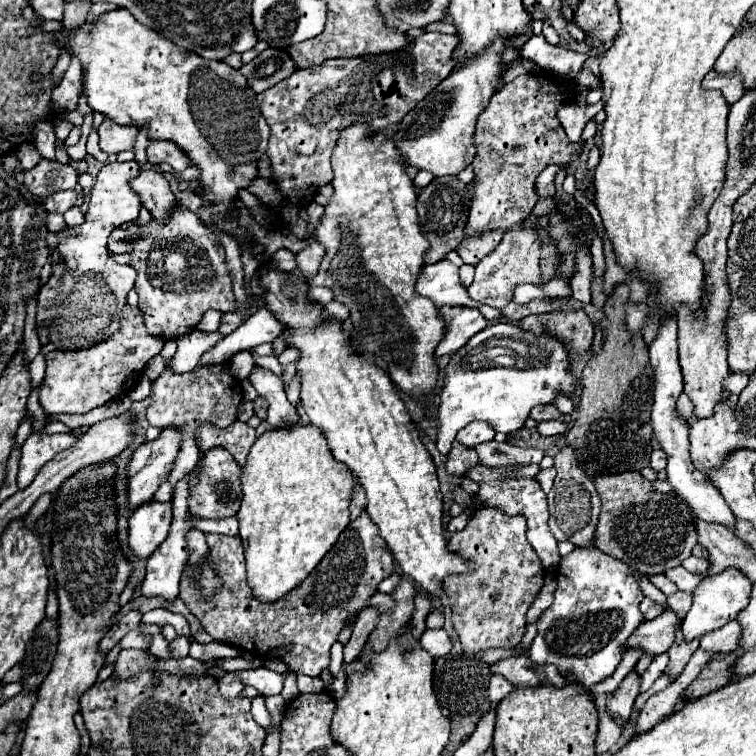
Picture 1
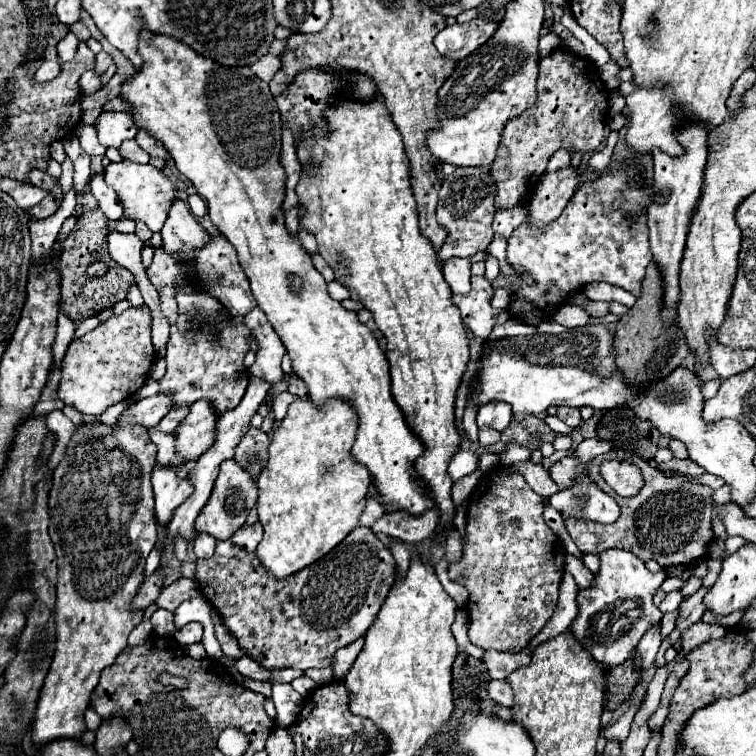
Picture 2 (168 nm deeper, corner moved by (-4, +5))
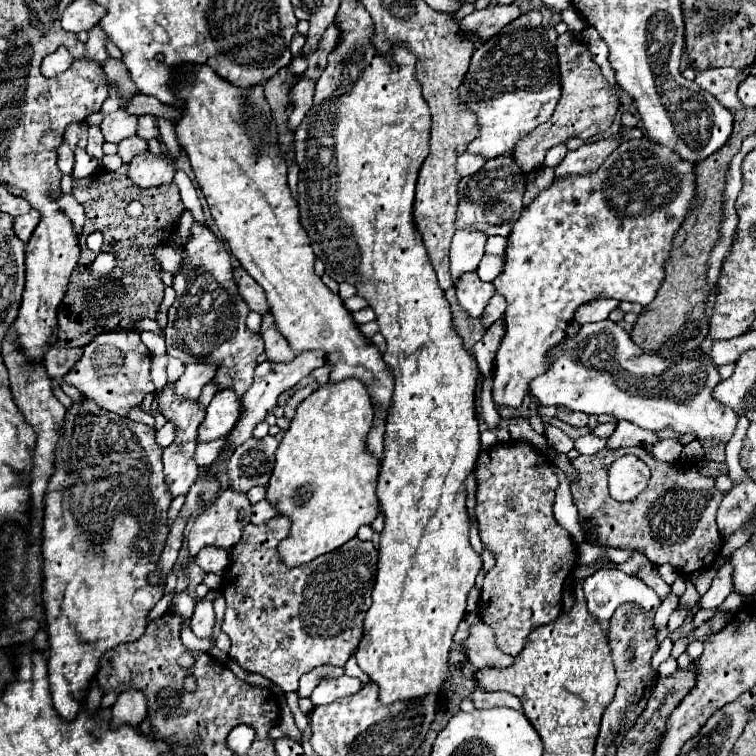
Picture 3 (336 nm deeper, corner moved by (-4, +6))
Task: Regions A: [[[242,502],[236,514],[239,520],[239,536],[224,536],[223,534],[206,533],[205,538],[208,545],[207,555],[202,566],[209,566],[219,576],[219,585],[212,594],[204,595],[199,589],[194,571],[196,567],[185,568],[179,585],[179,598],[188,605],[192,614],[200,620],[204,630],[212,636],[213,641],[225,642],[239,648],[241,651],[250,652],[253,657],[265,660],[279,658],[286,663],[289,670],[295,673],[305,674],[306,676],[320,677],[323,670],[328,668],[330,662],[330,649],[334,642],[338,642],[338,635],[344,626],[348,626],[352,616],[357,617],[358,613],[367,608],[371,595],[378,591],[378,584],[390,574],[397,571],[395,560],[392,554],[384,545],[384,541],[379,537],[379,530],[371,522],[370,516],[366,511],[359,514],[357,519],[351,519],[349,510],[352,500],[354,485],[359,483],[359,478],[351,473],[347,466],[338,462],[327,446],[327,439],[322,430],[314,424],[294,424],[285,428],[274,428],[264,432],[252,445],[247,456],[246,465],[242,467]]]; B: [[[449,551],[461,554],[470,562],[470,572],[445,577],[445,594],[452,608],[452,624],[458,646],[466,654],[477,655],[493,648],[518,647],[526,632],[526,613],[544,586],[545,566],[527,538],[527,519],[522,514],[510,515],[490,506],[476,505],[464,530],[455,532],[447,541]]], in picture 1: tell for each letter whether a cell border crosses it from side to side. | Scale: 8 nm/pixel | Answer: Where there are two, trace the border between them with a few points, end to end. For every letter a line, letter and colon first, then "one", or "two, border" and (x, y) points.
A: two, border (352, 520), (306, 577), (282, 597), (268, 602), (259, 601), (246, 581), (239, 536)
B: one

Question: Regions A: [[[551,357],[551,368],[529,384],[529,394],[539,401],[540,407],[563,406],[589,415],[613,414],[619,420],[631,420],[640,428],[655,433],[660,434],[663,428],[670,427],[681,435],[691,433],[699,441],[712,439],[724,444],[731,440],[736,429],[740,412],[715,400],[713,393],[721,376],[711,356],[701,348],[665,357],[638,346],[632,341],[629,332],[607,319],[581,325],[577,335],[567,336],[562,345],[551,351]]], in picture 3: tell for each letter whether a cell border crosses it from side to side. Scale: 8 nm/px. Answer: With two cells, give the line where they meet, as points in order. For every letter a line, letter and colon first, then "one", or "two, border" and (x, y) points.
A: one

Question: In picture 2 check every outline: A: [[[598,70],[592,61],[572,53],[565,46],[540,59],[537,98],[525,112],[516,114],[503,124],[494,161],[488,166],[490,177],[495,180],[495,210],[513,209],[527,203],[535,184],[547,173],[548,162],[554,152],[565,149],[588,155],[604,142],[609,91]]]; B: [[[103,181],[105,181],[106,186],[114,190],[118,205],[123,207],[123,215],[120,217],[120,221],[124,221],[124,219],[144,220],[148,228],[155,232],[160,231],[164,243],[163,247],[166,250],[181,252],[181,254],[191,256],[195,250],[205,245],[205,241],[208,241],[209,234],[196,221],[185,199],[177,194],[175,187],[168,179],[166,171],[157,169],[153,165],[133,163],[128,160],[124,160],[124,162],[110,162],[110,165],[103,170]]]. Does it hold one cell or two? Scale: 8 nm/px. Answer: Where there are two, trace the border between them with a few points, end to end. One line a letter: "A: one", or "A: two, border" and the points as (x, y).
A: one
B: two, border (176, 193), (170, 200), (160, 230)

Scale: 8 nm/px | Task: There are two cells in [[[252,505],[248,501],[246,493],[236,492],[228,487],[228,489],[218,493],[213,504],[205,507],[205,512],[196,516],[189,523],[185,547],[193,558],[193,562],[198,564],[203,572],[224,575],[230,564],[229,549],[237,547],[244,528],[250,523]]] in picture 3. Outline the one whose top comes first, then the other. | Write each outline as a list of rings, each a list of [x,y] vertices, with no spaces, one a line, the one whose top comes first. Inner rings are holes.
[[[230,487],[224,491],[220,491],[214,503],[210,504],[209,507],[205,507],[205,512],[196,516],[189,523],[185,544],[189,555],[194,559],[198,551],[201,551],[205,547],[218,547],[223,549],[223,551],[229,551],[229,549],[237,547],[244,528],[250,523],[252,505],[248,501],[246,493],[236,492],[230,489]]]
[[[205,547],[198,551],[193,562],[198,564],[205,573],[213,572],[214,574],[224,575],[230,564],[229,557],[229,551],[223,551],[218,547]]]

